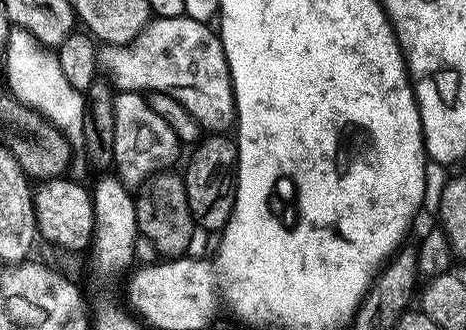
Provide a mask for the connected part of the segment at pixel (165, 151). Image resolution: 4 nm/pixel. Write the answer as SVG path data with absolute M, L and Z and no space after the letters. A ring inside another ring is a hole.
M119 92L113 104L114 173L128 188L142 187L152 176L166 171L179 154L181 143L167 120L149 108L146 97L139 92Z

